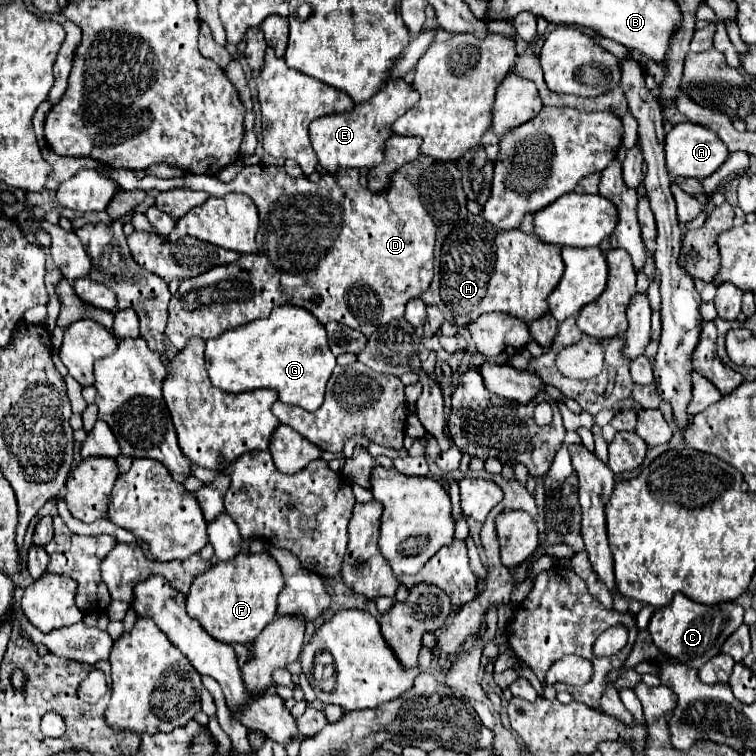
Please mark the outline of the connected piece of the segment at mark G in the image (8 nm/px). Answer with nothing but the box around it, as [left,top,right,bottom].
[205,307,335,411]

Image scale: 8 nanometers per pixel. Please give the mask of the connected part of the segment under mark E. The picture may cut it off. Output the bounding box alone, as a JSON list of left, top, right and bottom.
[309,79,417,177]

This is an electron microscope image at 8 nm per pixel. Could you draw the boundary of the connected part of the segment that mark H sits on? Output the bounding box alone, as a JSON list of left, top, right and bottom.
[441,217,565,325]

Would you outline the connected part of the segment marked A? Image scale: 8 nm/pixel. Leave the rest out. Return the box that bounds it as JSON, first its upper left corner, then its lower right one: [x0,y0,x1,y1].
[665,121,729,179]

